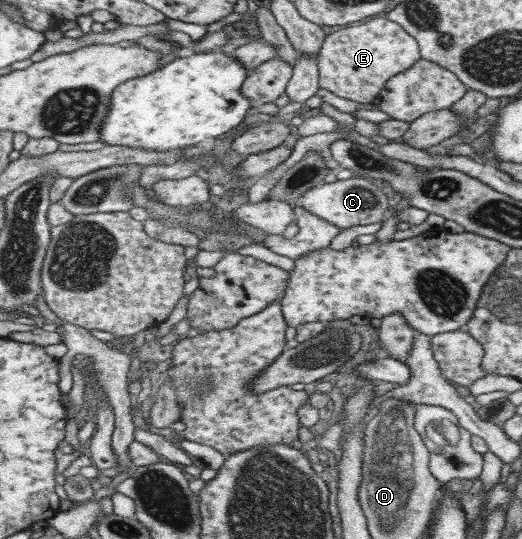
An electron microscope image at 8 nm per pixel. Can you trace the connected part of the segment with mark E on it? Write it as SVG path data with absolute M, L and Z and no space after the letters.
M374 16L325 36L317 56L320 88L361 104L376 102L386 82L421 59L417 40L400 24Z

